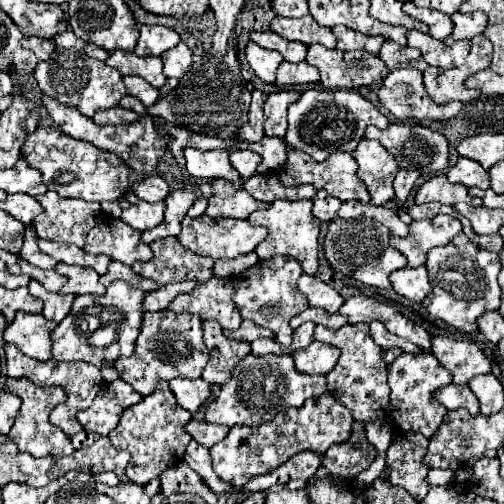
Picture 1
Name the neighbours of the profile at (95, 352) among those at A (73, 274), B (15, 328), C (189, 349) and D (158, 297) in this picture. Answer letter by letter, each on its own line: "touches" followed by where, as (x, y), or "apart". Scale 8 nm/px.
A: touches (92, 293)
B: touches (51, 340)
C: touches (135, 340)
D: touches (142, 301)

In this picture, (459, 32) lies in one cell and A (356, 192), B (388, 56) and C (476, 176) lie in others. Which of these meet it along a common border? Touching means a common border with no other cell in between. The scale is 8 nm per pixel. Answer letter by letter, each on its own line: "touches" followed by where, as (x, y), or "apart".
A: apart
B: apart
C: apart

